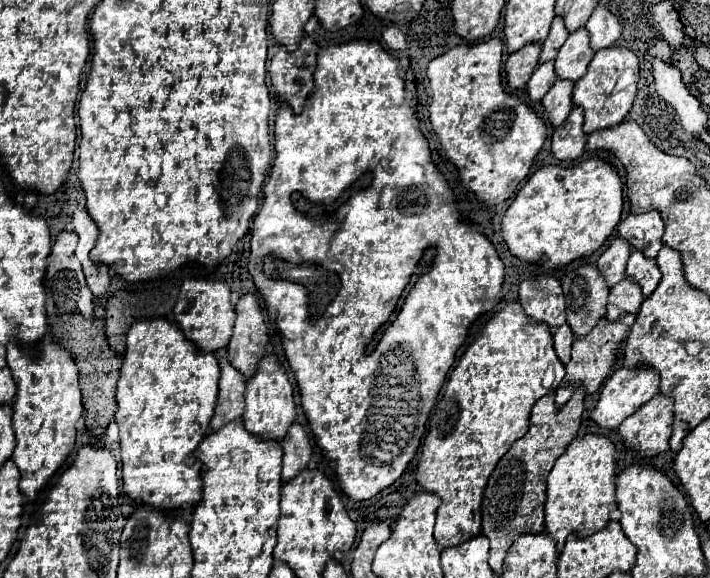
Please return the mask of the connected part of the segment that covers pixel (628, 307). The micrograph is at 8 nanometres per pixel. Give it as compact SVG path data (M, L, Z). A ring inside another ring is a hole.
M624 277L620 283L616 283L610 289L606 317L610 321L614 321L622 313L638 313L642 301L644 301L644 297L642 297L642 291L640 291L638 283L634 283L630 277Z

